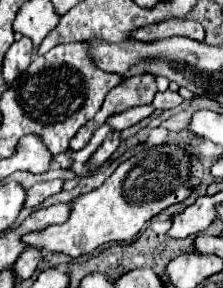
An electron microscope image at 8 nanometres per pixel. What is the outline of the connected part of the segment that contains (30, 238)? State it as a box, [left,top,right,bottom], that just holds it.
[21,147,191,257]

